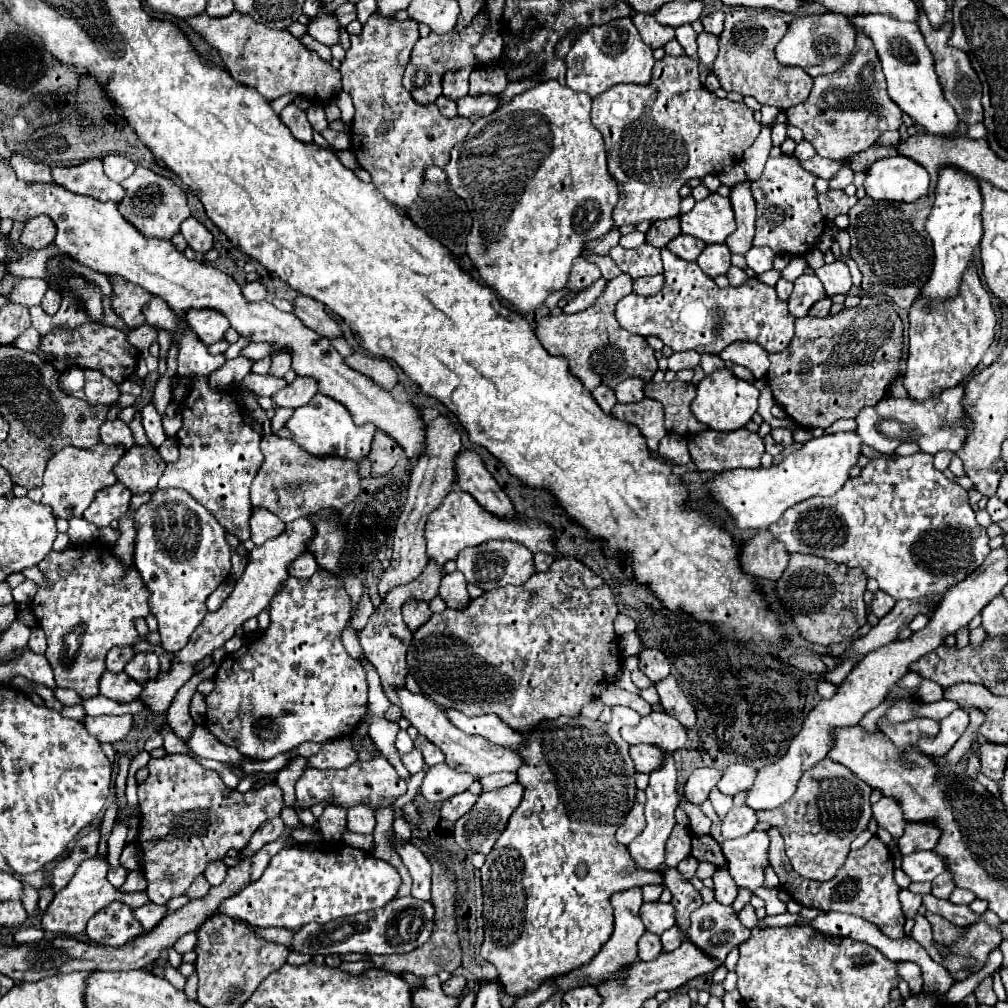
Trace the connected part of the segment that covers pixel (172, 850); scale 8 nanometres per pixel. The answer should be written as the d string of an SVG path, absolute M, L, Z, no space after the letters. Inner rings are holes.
M191 756L151 758L147 770L147 780L139 784L141 820L137 844L145 856L147 896L155 904L167 904L173 896L181 896L205 870L207 862L225 858L231 848L241 852L253 832L283 808L283 792L277 784L241 794L227 788L219 772L203 768Z

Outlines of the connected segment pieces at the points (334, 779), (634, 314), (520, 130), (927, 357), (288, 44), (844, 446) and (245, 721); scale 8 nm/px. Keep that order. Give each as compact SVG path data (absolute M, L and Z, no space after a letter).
M383 756L365 762L355 760L351 766L341 770L307 768L295 784L295 812L307 810L321 800L335 800L339 806L347 804L347 808L361 804L365 800L371 802L373 806L389 806L393 798L405 792L407 792L407 782L397 774L397 770L389 764L389 760L383 760Z
M661 248L665 268L665 286L655 296L629 294L617 304L619 324L641 336L659 336L665 346L675 352L697 350L699 354L719 354L735 340L761 344L769 354L783 352L795 336L795 318L787 310L787 302L779 300L773 286L755 278L733 288L717 288L715 282L701 272L697 262L675 256L669 248Z
M545 80L531 90L517 94L513 100L509 100L501 108L497 108L491 116L483 116L477 122L473 122L465 140L455 144L455 148L451 150L451 162L445 166L445 174L449 176L451 188L455 190L457 196L461 196L467 202L469 212L473 216L473 226L471 226L471 232L467 236L467 254L469 254L473 266L477 268L481 280L489 288L493 288L501 298L511 302L519 312L537 310L551 292L565 288L567 280L571 276L571 262L583 254L583 244L587 244L587 240L595 240L595 238L607 234L613 228L611 210L617 204L617 184L611 178L611 174L607 172L605 144L601 138L601 132L591 124L589 112L591 112L591 96L573 92L571 88L561 86L559 82Z
M975 262L963 272L959 296L947 304L939 304L935 312L923 312L919 298L909 308L909 358L903 376L903 386L913 400L927 400L939 390L957 386L981 362L983 354L995 336L995 314L991 308L991 294L983 288Z
M231 12L225 18L209 18L207 14L193 16L187 20L211 46L215 46L235 80L247 86L255 86L269 102L283 96L295 94L311 104L325 106L333 102L341 92L339 70L331 62L323 60L317 52L305 48L289 30L271 30L251 16Z
M857 432L823 434L809 440L801 450L785 456L771 468L739 468L715 474L705 482L711 500L725 508L739 530L767 530L779 516L797 502L813 496L833 496L849 478L851 466L861 454L861 438Z
M319 570L307 580L289 578L271 600L269 628L259 638L245 642L237 652L227 654L219 666L215 688L205 696L205 726L209 732L251 760L271 760L305 740L327 742L353 734L367 712L367 682L361 664L345 652L339 640L339 632L349 622L349 612L351 600L343 582L335 580L333 574Z

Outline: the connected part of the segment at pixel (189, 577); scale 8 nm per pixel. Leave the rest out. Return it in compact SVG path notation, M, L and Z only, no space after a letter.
M179 488L155 490L153 498L147 504L143 504L133 516L137 530L133 562L141 578L145 580L147 588L151 590L149 608L159 622L161 646L169 652L179 652L179 648L187 646L191 632L203 622L207 614L207 596L227 578L231 570L231 548L225 542L225 530L211 516L211 512L207 512L189 492L183 492Z

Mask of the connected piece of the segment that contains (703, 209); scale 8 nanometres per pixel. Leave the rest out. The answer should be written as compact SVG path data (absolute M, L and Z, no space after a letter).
M713 192L705 200L697 202L691 212L681 216L681 232L701 238L705 244L725 242L727 236L735 232L729 198Z

